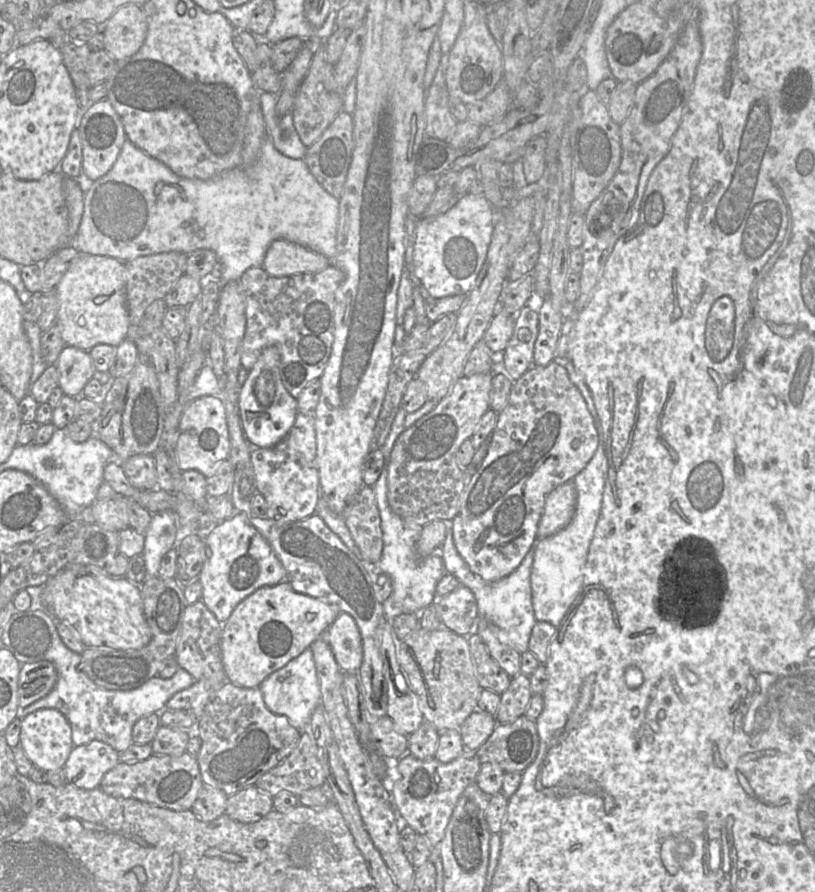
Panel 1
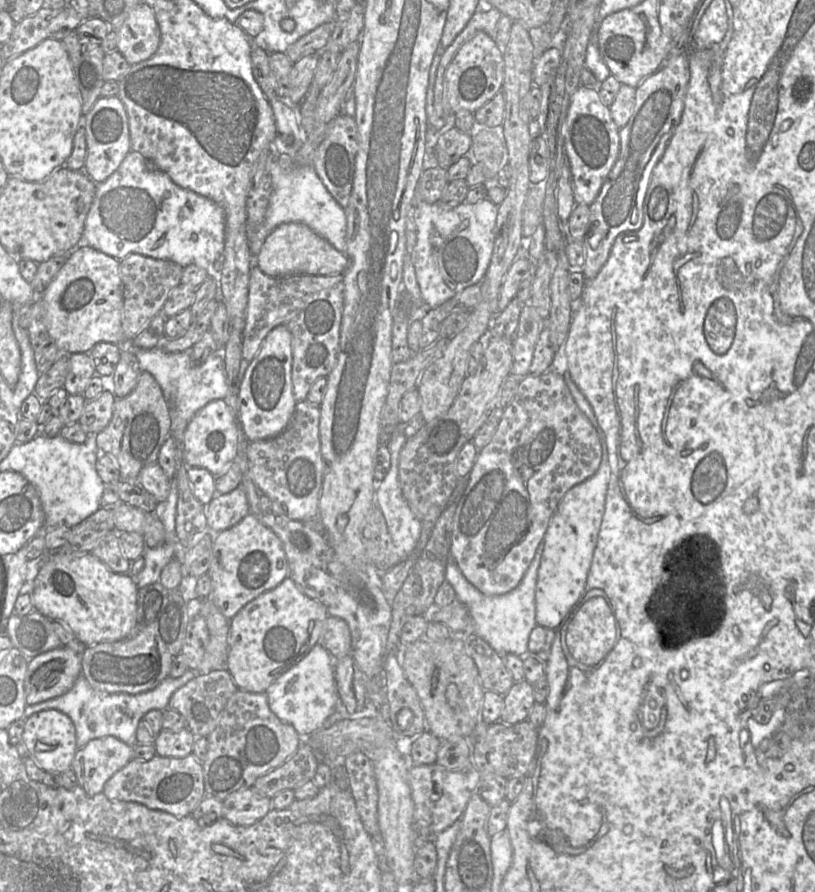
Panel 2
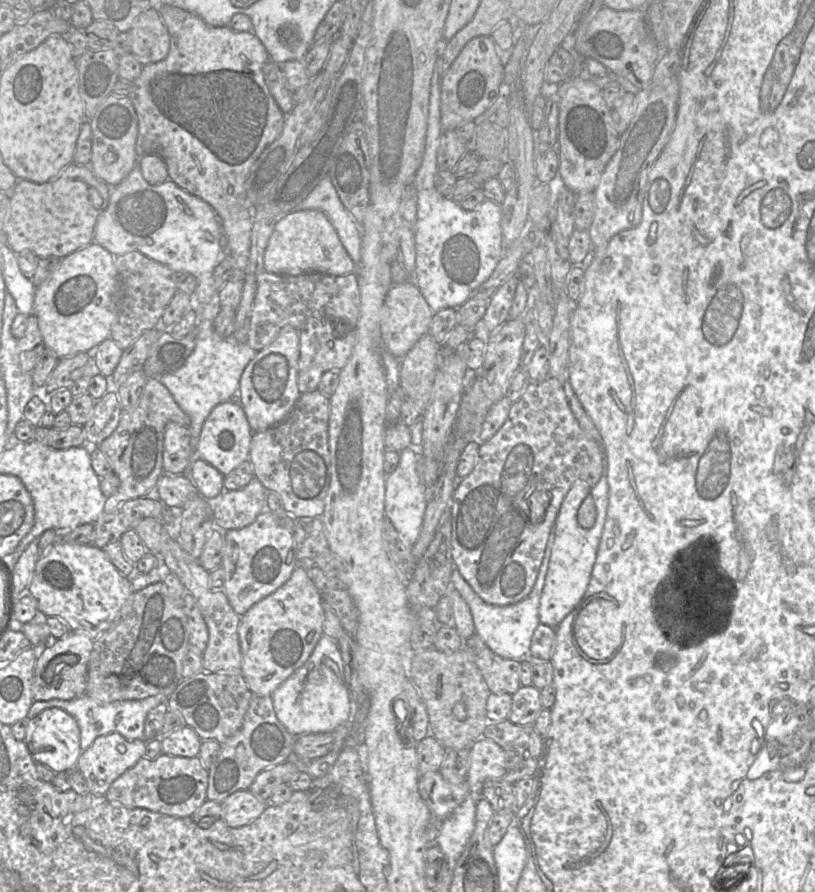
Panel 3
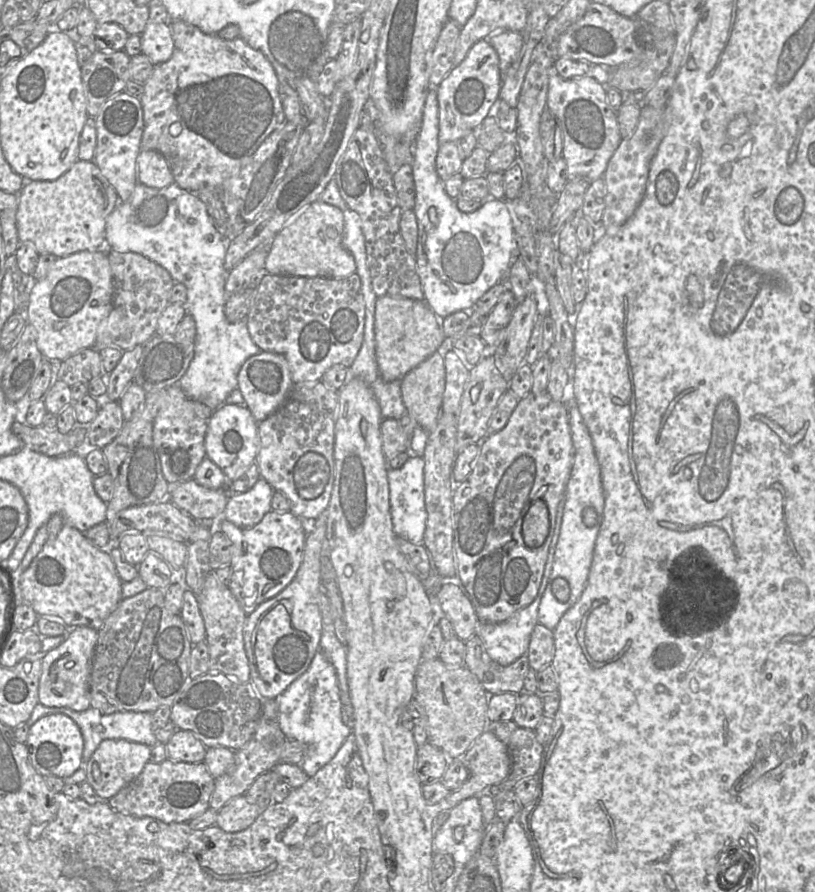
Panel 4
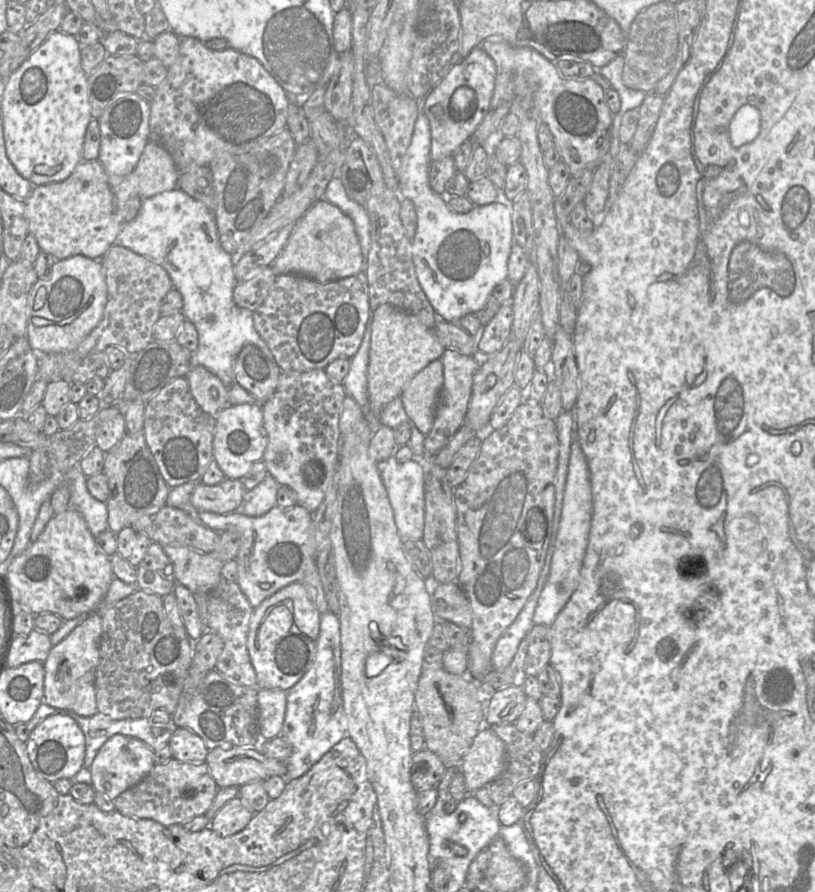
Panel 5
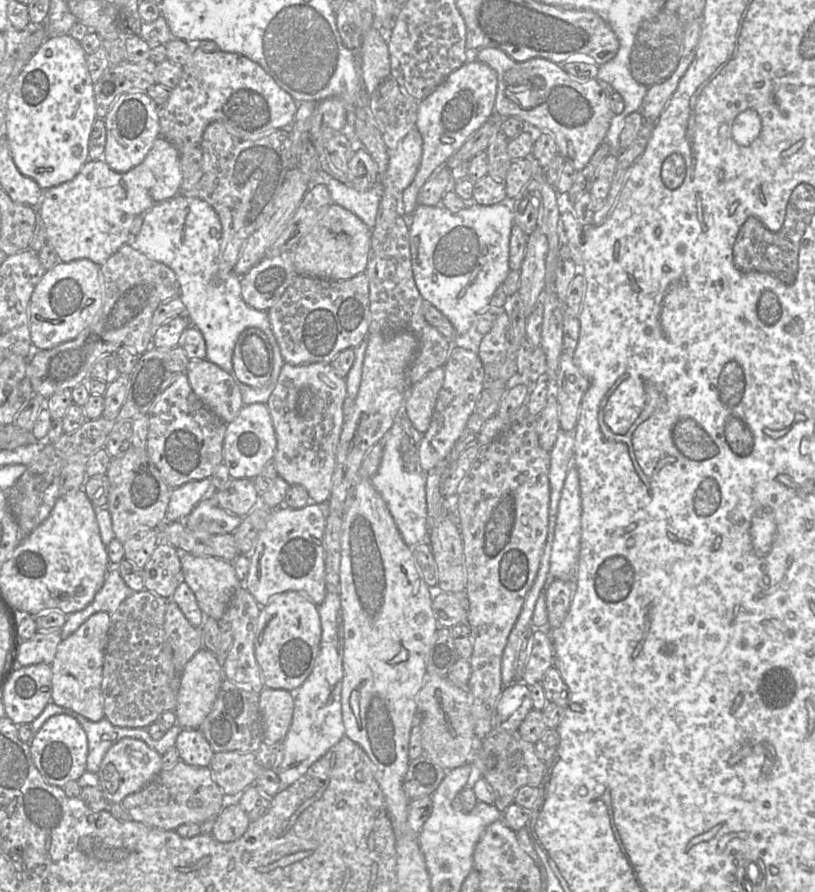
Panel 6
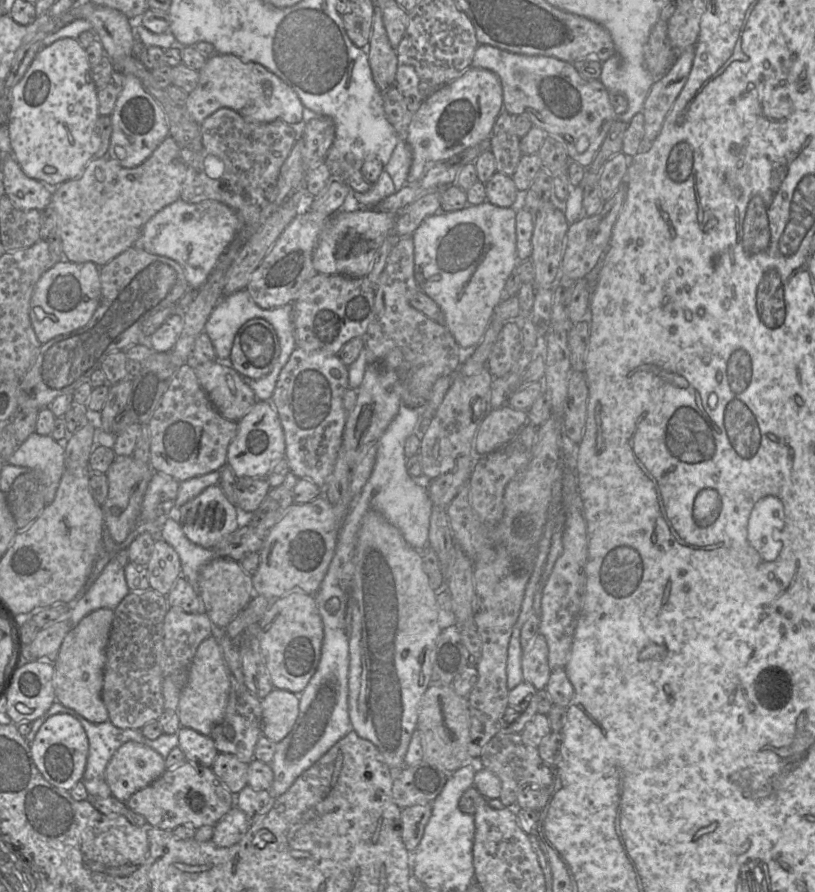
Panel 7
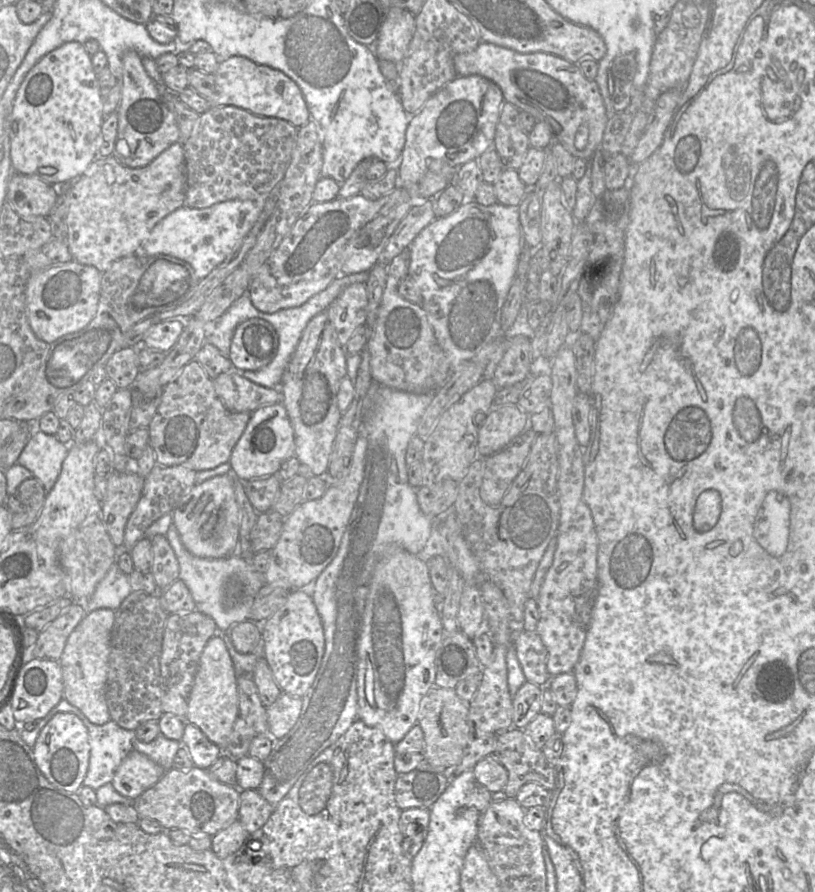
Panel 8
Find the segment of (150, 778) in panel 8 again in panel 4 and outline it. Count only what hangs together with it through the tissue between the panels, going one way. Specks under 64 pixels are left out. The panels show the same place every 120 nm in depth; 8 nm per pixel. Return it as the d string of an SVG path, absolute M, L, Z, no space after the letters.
M104 739L84 764L85 781L91 785L100 800L107 801L142 772L149 762L150 754L151 747L143 743L125 739Z

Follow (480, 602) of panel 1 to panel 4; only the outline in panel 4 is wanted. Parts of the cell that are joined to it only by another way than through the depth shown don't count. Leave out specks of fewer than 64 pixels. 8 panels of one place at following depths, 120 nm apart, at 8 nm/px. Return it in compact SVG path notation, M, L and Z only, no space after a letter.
M549 547L548 557L538 589L536 598L528 606L516 612L511 618L501 623L480 622L477 634L484 643L484 647L488 655L500 665L507 666L516 661L521 656L527 654L531 634L538 623L538 608L542 595L548 584L549 576L552 572L554 553L556 547Z

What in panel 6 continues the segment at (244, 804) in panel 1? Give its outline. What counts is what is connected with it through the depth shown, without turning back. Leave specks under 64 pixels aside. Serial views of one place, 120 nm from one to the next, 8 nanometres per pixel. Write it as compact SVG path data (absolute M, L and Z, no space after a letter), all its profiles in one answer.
M227 797L227 803L217 815L210 834L220 842L231 842L246 832L250 822L238 803L238 797Z

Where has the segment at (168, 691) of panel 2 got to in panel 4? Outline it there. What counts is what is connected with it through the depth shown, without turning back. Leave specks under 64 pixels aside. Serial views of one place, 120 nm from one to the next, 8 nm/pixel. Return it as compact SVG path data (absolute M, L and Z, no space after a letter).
M37 703L30 718L25 723L31 727L43 716L58 713L67 715L77 724L84 742L82 752L83 766L79 767L71 776L62 778L65 784L75 783L79 785L86 780L84 764L89 761L100 742L104 739L125 739L146 744L151 748L158 743L154 731L151 728L152 713L150 712L121 711L111 714L101 714L97 709L94 709L91 706L84 711L78 712L67 707L46 707Z

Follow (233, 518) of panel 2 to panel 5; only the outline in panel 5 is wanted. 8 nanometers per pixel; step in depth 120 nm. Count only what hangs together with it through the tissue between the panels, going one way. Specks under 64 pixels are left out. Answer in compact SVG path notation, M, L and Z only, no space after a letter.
M270 475L255 488L246 491L237 510L247 516L262 516L276 506L276 497L281 485Z

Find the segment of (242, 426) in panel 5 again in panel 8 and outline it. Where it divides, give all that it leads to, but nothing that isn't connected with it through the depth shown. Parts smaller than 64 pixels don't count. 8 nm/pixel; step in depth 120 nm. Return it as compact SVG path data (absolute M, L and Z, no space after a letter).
M281 403L261 407L251 413L246 428L232 450L230 460L235 478L242 482L270 476L283 462L295 456L294 431L287 411Z

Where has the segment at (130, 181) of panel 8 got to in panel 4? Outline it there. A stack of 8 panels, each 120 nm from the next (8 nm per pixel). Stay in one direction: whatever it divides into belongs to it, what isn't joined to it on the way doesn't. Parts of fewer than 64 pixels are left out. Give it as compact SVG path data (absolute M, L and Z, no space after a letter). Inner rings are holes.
M142 150L137 157L138 182L156 189L174 183L174 177L166 159L157 151ZM77 160L55 181L26 181L18 198L19 240L32 242L39 255L51 254L62 258L107 247L106 220L118 203L118 195L93 161Z

